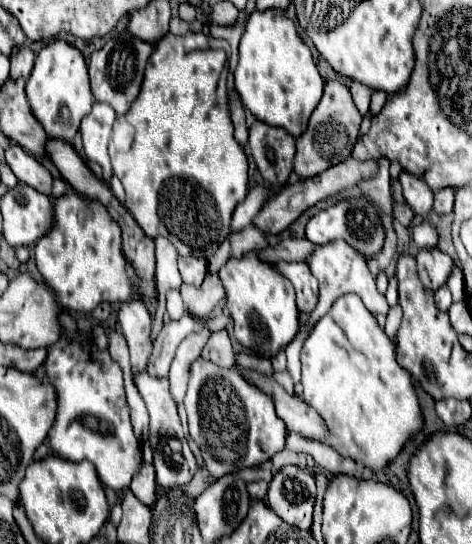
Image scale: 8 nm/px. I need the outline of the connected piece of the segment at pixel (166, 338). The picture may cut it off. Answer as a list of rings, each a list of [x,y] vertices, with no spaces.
[[[183,316],[181,320],[177,322],[169,322],[161,328],[161,332],[157,334],[157,338],[153,340],[153,352],[149,356],[149,362],[147,362],[147,374],[155,376],[155,378],[165,378],[167,372],[169,372],[169,364],[175,356],[175,348],[177,344],[189,334],[189,332],[199,332],[201,328],[209,326],[211,332],[215,330],[223,330],[225,322],[221,316],[215,316],[213,320],[207,322],[197,322],[195,318],[191,316]]]

